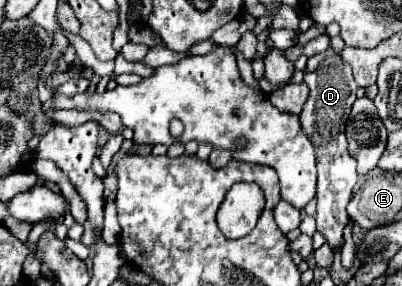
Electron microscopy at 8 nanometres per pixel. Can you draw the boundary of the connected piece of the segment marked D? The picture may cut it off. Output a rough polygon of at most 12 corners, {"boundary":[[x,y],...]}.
{"boundary":[[340,55],[304,73],[318,231],[338,251],[358,181],[344,135],[358,85]]}

